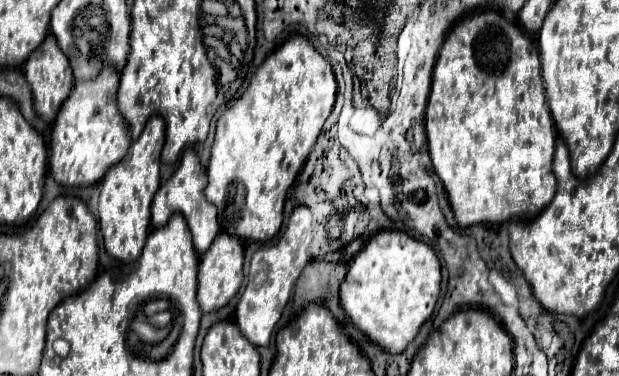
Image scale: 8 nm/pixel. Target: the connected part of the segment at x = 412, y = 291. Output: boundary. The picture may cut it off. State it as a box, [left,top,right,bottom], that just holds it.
[340,230,442,352]

